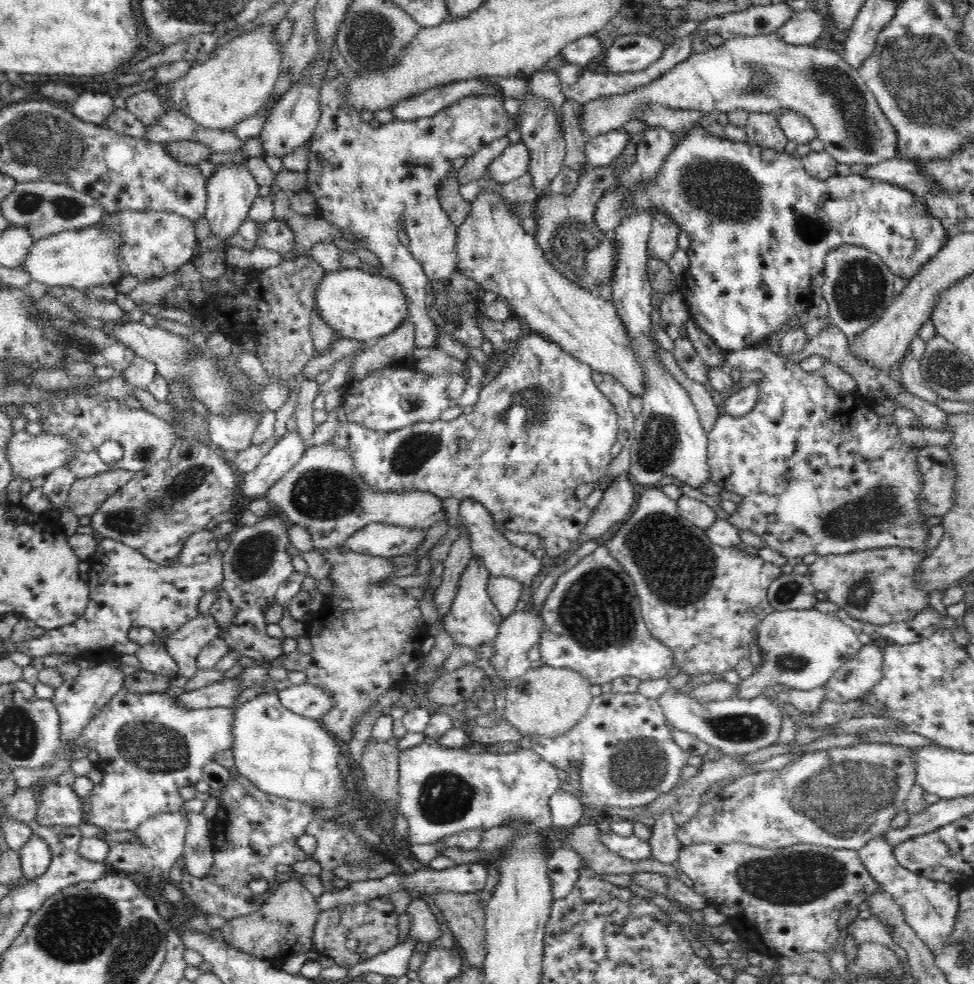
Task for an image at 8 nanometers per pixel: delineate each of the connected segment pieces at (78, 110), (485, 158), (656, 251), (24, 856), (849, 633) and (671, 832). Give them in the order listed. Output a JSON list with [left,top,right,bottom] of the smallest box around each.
[[72,92,114,125],[457,137,511,185],[647,212,680,262],[19,833,51,881],[737,609,864,700],[651,810,681,864]]

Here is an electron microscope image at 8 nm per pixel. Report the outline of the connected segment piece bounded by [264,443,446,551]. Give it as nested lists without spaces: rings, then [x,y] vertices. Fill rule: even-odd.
[[[322,443],[305,450],[303,457],[286,474],[282,475],[267,490],[264,498],[270,504],[281,508],[289,524],[300,525],[310,533],[313,548],[334,550],[346,545],[348,538],[360,528],[370,523],[394,524],[404,528],[415,528],[428,532],[436,522],[446,521],[442,499],[424,491],[376,491],[368,487],[364,477],[354,469],[354,459],[342,447],[334,447],[332,443]]]

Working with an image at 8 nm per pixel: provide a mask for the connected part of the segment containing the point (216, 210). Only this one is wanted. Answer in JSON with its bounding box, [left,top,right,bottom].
[205,164,259,240]

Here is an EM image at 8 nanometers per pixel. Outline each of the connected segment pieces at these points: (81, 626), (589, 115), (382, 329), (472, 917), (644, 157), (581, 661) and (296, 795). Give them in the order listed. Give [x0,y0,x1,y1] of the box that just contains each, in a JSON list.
[[12,529,224,679],[581,32,900,167],[315,269,408,343],[432,889,492,968],[635,127,675,184],[539,543,674,685],[232,691,346,808]]

